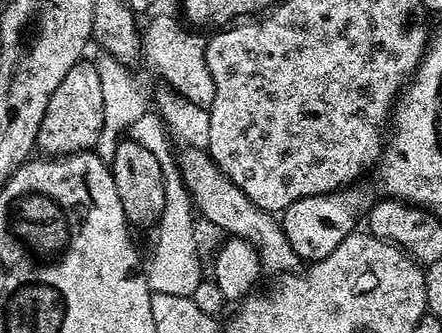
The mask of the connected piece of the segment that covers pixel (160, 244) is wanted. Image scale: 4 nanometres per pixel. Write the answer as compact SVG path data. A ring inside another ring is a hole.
M147 111L131 125L126 135L127 138L136 141L138 145L144 145L145 149L155 154L156 161L160 164L160 171L164 174L164 208L154 227L155 233L157 232L154 241L155 249L150 265L149 267L147 265L144 273L147 283L151 292L191 297L199 283L204 280L202 259L194 229L193 198L183 180L177 156L172 153L166 124L157 112Z

